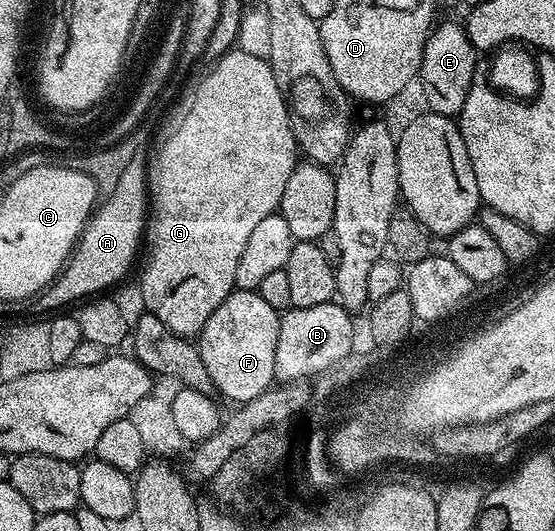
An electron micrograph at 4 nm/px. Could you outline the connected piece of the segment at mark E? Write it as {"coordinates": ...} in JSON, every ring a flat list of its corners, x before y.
{"coordinates":[[461,22,440,23,426,38,418,78,423,82,429,110,435,115,457,117,468,97,468,89,476,82,474,70,478,67,480,55,474,50,472,41,466,35,466,28]]}

